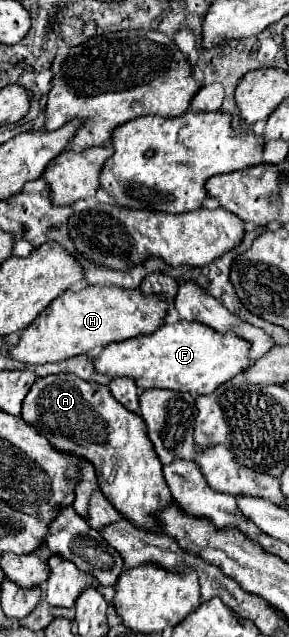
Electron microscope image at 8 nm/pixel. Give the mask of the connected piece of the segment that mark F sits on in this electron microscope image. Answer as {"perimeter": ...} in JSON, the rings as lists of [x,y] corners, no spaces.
{"perimeter":[[[176,321],[172,325],[164,323],[160,325],[154,333],[150,335],[138,335],[120,343],[110,343],[106,345],[100,355],[94,359],[94,369],[102,375],[108,377],[130,377],[136,381],[138,389],[146,391],[146,389],[172,389],[172,391],[190,391],[190,393],[212,393],[218,385],[230,381],[234,375],[242,373],[248,365],[250,365],[250,357],[248,357],[248,349],[250,345],[236,337],[234,333],[218,333],[208,325],[202,323],[190,323],[190,321]]]}

